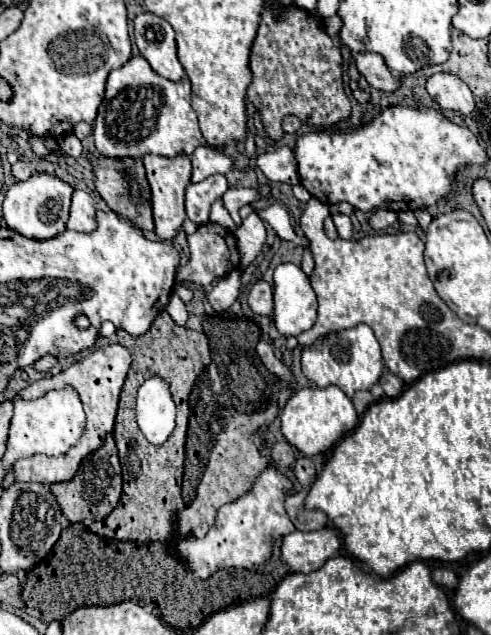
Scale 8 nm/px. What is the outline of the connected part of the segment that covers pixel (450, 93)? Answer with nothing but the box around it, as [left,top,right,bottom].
[427,74,475,114]

